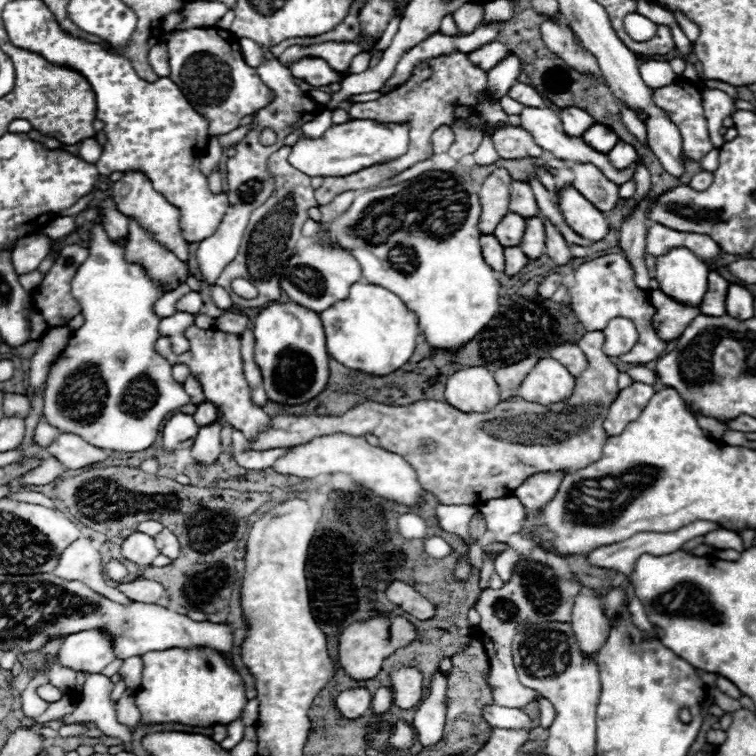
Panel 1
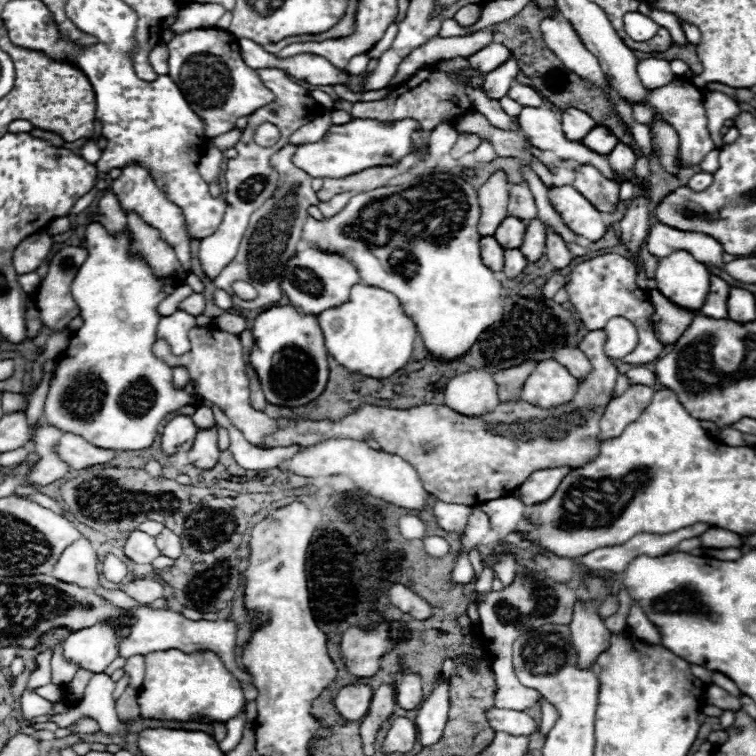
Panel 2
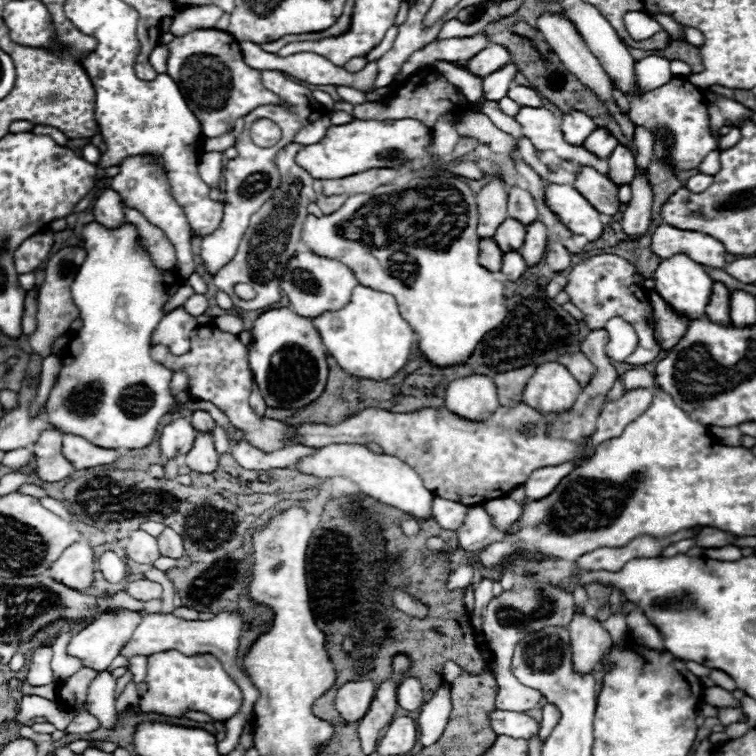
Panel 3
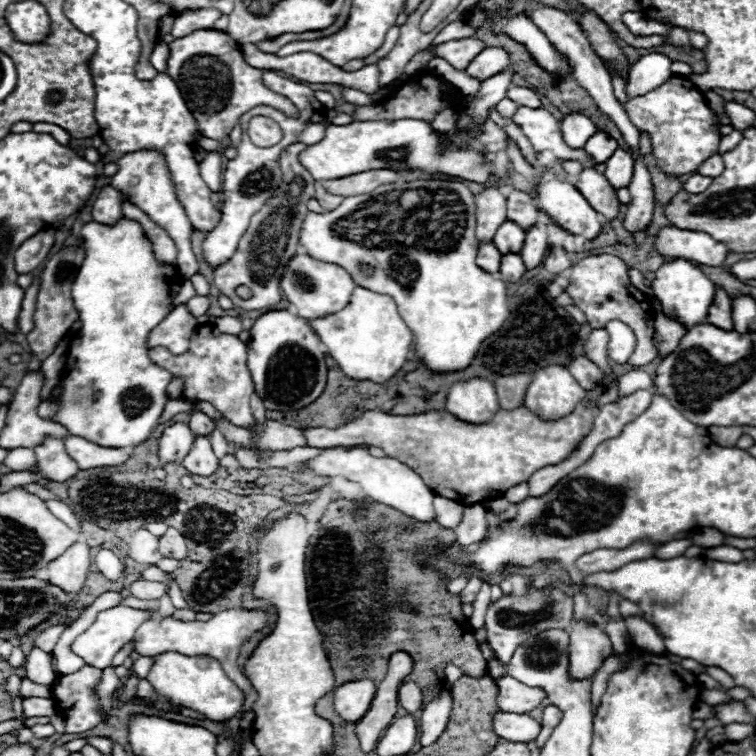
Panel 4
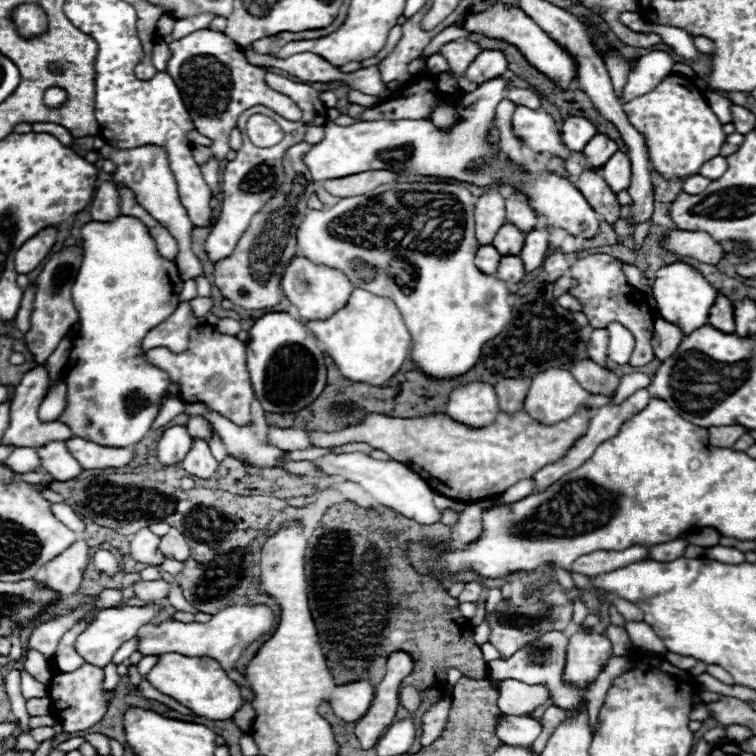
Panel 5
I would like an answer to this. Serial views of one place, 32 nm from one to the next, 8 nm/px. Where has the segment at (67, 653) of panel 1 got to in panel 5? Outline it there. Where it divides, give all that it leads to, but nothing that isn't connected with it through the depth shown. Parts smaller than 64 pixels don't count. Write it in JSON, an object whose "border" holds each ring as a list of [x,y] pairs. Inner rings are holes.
{"border":[[[148,602],[148,604],[144,604],[144,606],[124,606],[124,608],[118,608],[118,610],[116,610],[116,608],[102,610],[102,612],[98,614],[96,622],[90,624],[90,626],[76,638],[76,644],[74,644],[74,646],[76,646],[76,652],[78,652],[86,662],[104,668],[104,666],[112,660],[114,652],[116,652],[126,640],[130,640],[130,638],[136,636],[138,628],[142,628],[144,624],[148,624],[148,622],[152,622],[152,620],[156,618],[156,614],[160,612],[160,608],[162,608],[162,606],[156,604],[156,602]]]}

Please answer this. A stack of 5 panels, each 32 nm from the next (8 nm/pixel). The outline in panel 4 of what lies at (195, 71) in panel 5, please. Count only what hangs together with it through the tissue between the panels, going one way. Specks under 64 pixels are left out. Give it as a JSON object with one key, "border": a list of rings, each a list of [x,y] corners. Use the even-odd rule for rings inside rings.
{"border":[[[196,30],[184,38],[178,38],[168,44],[170,46],[170,58],[168,58],[168,74],[178,84],[182,98],[186,106],[190,108],[198,132],[202,136],[224,140],[224,136],[230,134],[230,130],[236,126],[238,118],[248,112],[254,106],[272,106],[284,112],[286,116],[298,118],[298,108],[286,100],[284,96],[278,96],[262,82],[262,70],[252,68],[246,64],[242,48],[238,42],[234,42],[230,36],[218,30]]]}

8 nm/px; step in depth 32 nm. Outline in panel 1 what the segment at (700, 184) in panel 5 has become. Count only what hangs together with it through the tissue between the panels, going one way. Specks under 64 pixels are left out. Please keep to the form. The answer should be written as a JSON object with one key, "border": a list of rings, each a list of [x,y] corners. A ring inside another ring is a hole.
{"border":[[[700,172],[700,174],[696,174],[692,180],[690,180],[690,188],[694,188],[694,190],[706,190],[710,184],[712,184],[712,172]]]}

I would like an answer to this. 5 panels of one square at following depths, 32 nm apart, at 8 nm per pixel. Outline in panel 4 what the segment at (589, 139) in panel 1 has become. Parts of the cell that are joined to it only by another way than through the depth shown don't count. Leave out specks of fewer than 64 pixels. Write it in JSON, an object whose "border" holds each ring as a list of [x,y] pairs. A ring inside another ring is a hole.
{"border":[[[596,132],[588,142],[586,142],[586,146],[584,146],[584,150],[586,150],[586,154],[598,164],[598,162],[606,162],[612,154],[614,154],[614,150],[618,148],[618,144],[616,144],[616,140],[614,138],[610,138],[610,136],[606,136],[606,132]]]}

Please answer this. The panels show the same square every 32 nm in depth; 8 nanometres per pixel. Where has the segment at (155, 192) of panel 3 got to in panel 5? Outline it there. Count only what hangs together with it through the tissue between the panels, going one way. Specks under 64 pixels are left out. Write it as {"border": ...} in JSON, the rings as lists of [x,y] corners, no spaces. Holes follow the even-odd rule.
{"border":[[[146,144],[146,146],[138,146],[138,148],[130,148],[130,150],[118,150],[112,146],[104,146],[99,150],[104,158],[110,158],[118,168],[116,168],[116,178],[112,182],[116,184],[124,184],[128,188],[134,190],[138,202],[170,232],[174,234],[174,238],[178,240],[178,270],[180,270],[180,278],[188,280],[188,278],[196,278],[196,276],[204,276],[202,264],[200,260],[194,256],[192,248],[190,248],[190,232],[194,228],[186,208],[180,202],[178,196],[178,186],[176,180],[172,176],[170,170],[170,162],[168,162],[168,152],[162,146],[154,146],[154,144]]]}

